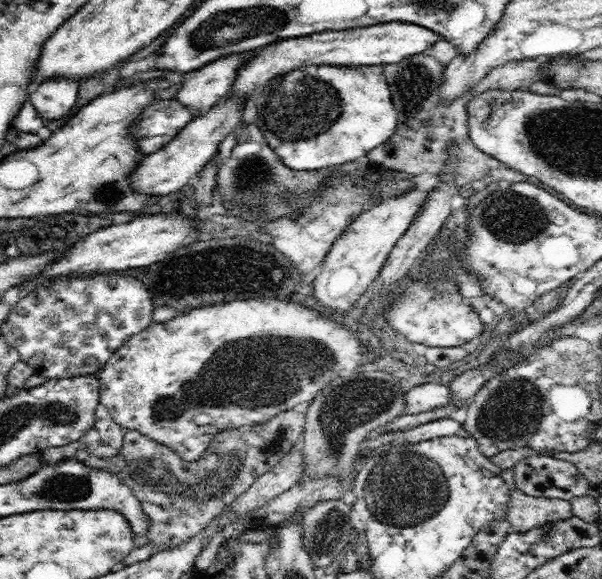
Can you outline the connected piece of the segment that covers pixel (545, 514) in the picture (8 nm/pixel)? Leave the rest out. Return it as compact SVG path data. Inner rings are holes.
M514 468L502 470L501 476L510 487L507 514L510 532L524 533L547 522L565 520L574 515L569 500L536 498L523 494L514 484Z

